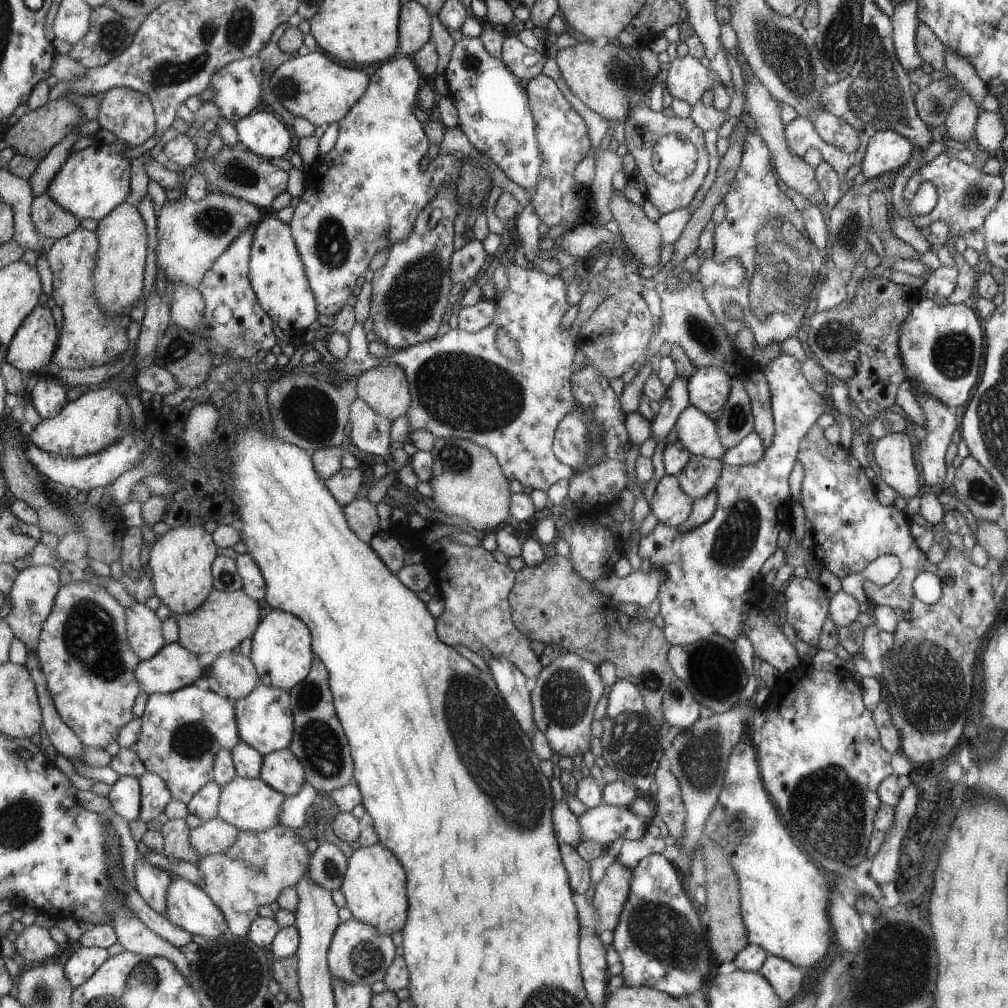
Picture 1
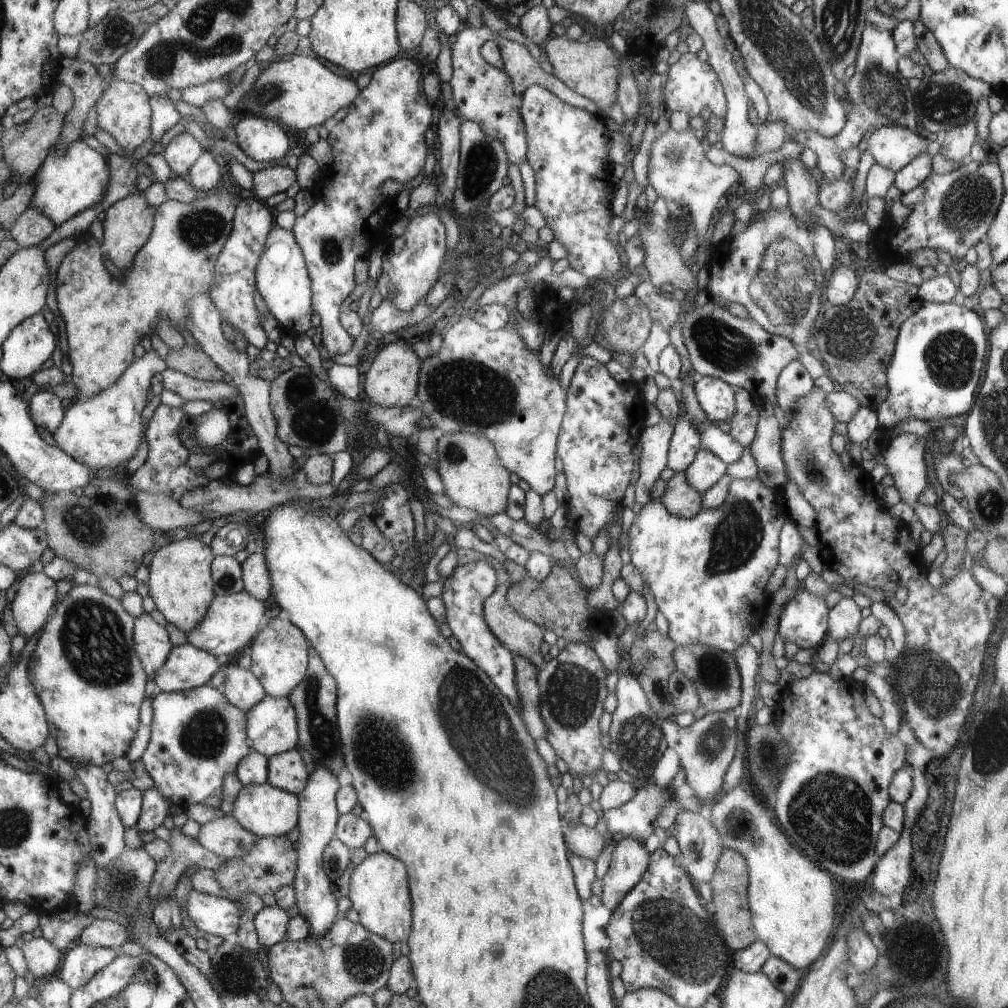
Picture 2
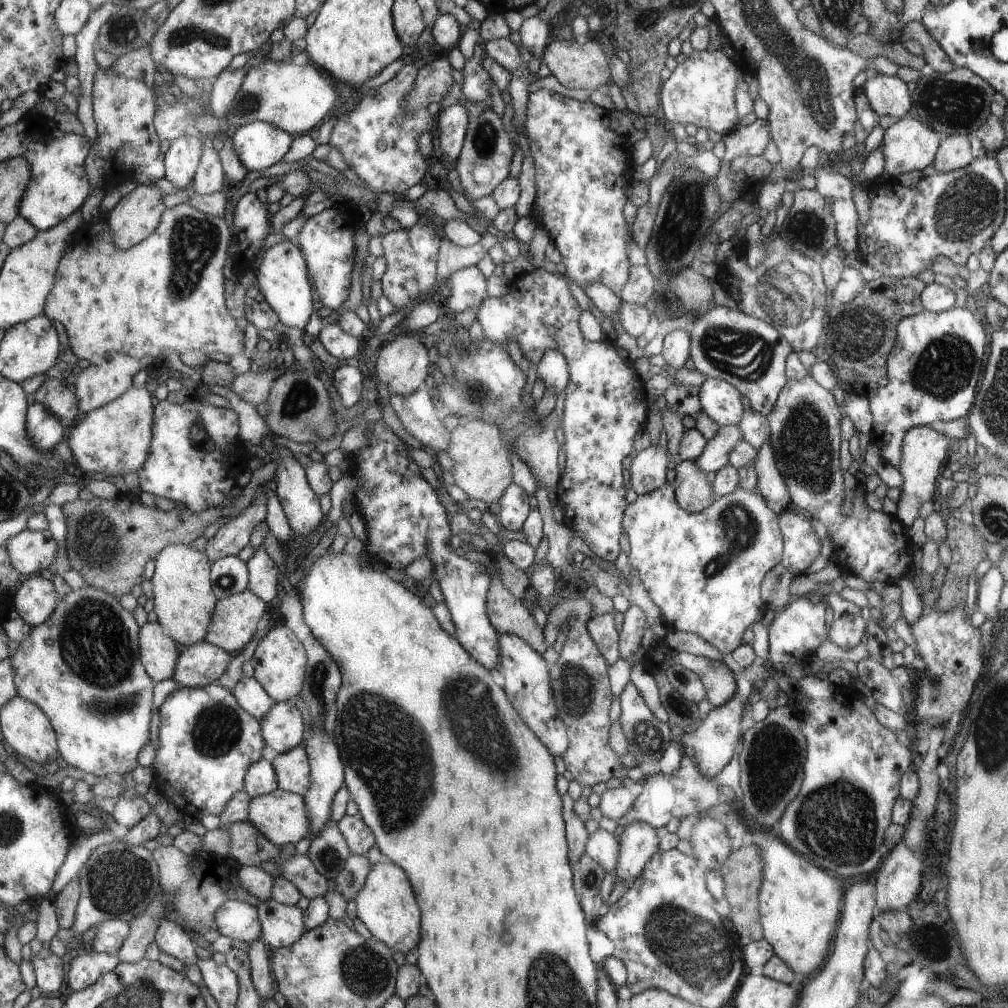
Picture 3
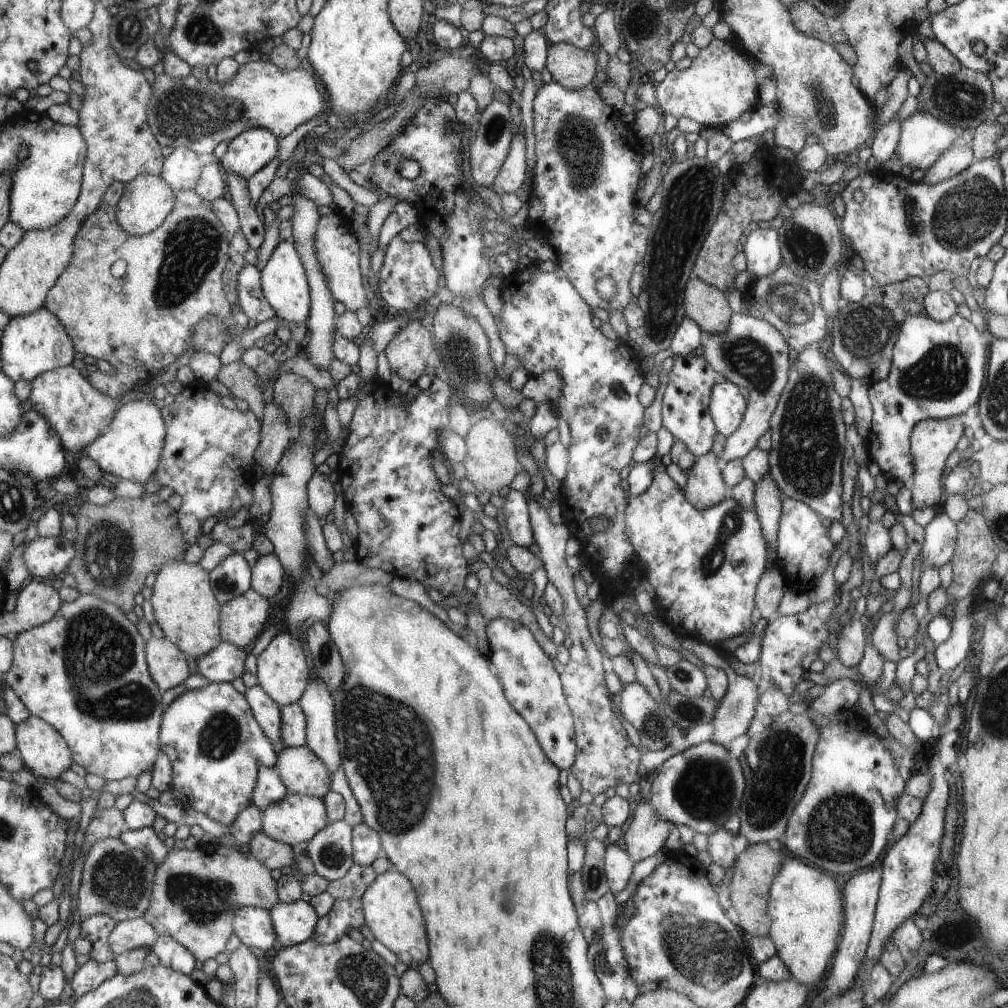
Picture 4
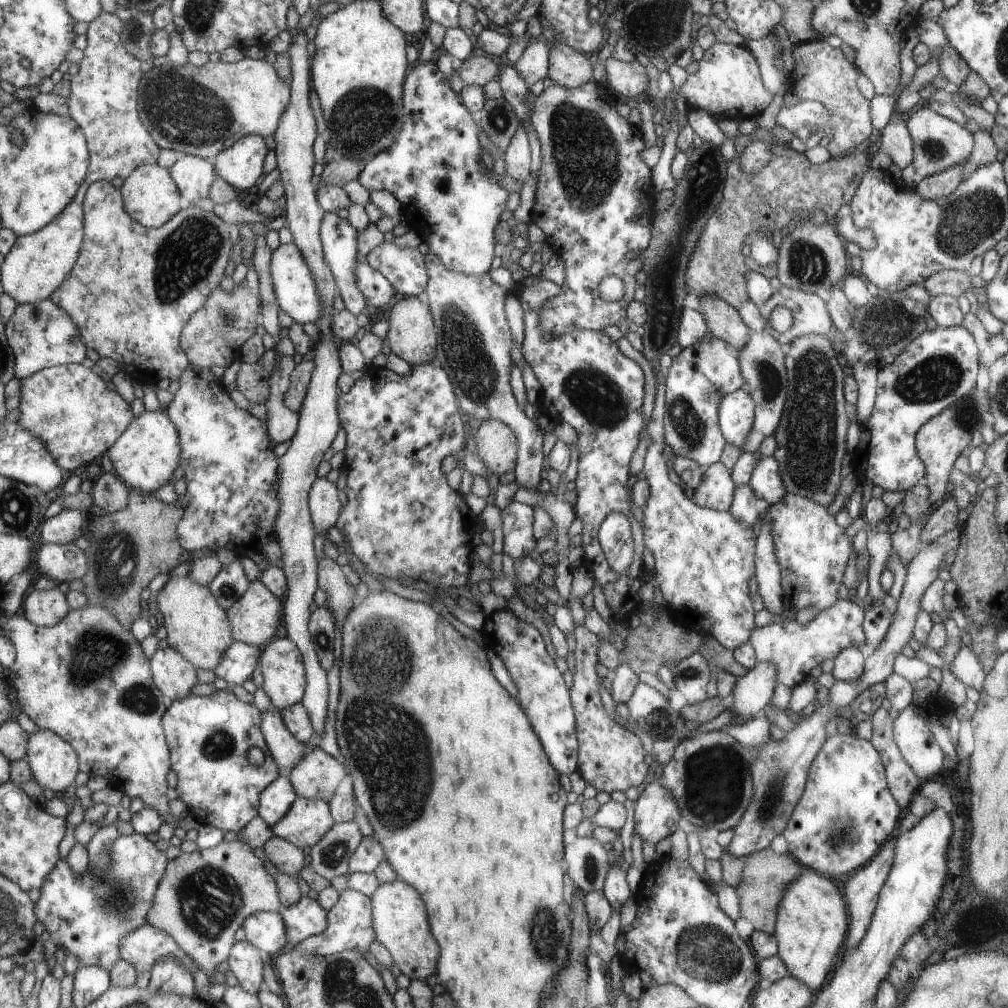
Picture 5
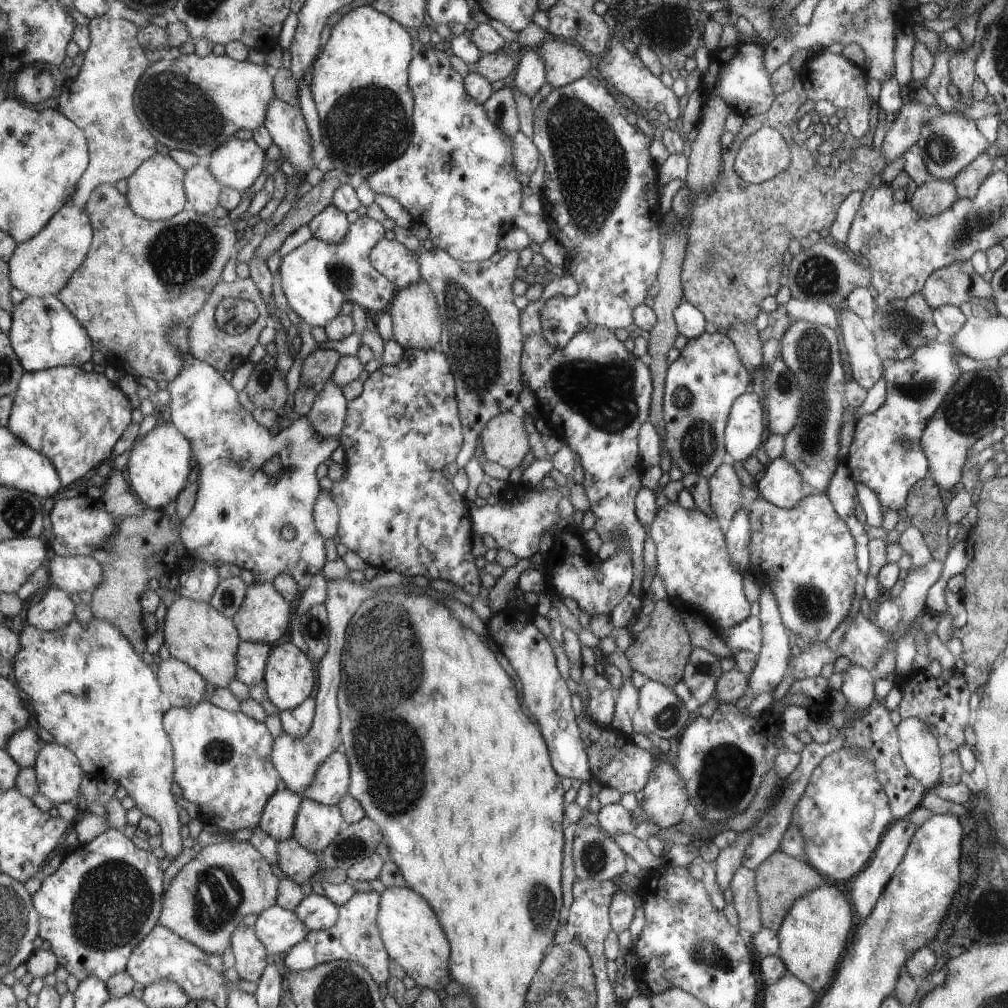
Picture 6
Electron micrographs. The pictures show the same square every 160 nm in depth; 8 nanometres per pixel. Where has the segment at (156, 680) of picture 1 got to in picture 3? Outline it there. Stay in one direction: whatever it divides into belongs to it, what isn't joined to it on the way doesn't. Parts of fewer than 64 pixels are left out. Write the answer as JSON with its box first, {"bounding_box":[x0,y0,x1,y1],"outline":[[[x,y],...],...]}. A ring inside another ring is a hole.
{"bounding_box":[173,641,230,688],"outline":[[[206,641],[187,646],[179,656],[173,680],[188,688],[218,683],[227,672],[230,659],[229,652]]]}

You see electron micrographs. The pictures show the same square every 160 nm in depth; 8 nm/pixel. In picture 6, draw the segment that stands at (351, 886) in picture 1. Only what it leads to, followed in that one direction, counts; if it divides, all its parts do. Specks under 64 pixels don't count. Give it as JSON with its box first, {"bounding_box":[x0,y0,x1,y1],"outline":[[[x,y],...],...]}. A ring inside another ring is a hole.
{"bounding_box":[378,887,451,991],"outline":[[[410,887],[387,888],[382,895],[378,924],[390,958],[403,968],[416,985],[435,991],[443,989],[451,981],[447,958],[449,944],[433,910],[415,890]]]}

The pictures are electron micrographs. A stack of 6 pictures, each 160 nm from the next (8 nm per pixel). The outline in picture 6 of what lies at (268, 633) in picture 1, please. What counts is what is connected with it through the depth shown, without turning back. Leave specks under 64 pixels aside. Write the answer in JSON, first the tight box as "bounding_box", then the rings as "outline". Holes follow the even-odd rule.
{"bounding_box":[264,641,318,712],"outline":[[[291,641],[285,642],[271,652],[264,681],[267,697],[272,704],[280,712],[292,710],[306,702],[318,687],[317,664],[311,662],[309,654],[297,648]]]}

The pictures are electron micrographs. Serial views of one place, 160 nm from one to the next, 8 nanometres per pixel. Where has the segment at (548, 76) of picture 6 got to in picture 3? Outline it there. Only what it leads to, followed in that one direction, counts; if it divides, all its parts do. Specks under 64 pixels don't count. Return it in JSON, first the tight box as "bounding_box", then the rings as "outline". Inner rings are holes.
{"bounding_box":[539,39,611,90],"outline":[[[551,39],[545,46],[543,55],[539,59],[547,65],[551,75],[557,82],[568,89],[598,90],[611,82],[610,58],[603,53],[597,42],[586,39],[558,40]]]}

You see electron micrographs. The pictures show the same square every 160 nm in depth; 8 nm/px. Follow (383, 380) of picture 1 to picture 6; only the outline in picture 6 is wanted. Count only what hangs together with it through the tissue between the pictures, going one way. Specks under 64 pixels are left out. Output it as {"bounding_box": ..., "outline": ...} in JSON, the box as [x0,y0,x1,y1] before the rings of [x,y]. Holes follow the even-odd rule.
{"bounding_box":[389,280,442,350],"outline":[[[422,280],[415,286],[399,290],[389,311],[392,317],[393,337],[403,349],[431,350],[437,347],[442,335],[441,312],[438,311],[434,292],[430,290],[425,281]]]}

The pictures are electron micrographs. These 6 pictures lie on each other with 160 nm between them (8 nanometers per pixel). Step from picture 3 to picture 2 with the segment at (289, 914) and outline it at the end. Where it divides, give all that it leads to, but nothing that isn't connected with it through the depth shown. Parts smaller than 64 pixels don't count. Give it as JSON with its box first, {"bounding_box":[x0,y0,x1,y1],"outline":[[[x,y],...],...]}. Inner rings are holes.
{"bounding_box":[254,905,291,948],"outline":[[[278,905],[266,907],[254,916],[255,925],[263,946],[270,948],[287,939],[291,916]]]}

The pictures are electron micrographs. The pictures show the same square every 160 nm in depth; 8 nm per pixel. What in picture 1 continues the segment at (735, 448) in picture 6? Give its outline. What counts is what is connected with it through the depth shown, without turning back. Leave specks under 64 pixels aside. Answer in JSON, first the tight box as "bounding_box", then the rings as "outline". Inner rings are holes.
{"bounding_box":[688,367,729,416],"outline":[[[698,367],[688,378],[690,404],[708,416],[716,416],[729,396],[727,372],[717,367]]]}

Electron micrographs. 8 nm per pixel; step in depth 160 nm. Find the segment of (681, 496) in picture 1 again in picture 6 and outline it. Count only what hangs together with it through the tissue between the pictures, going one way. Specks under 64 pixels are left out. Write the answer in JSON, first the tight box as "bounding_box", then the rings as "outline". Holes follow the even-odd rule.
{"bounding_box":[708,460,746,525],"outline":[[[729,460],[723,462],[708,479],[709,508],[715,519],[724,525],[738,513],[739,506],[744,505],[746,499],[741,494],[741,484],[731,468]]]}

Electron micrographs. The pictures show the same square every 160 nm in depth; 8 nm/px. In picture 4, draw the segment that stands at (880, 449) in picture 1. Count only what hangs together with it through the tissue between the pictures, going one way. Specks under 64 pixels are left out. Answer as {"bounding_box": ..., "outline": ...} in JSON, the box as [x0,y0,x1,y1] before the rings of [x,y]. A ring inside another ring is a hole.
{"bounding_box":[908,414,964,511],"outline":[[[964,414],[951,418],[926,419],[920,421],[910,434],[910,455],[914,460],[914,474],[908,483],[911,491],[911,511],[927,509],[937,504],[941,496],[941,472],[943,462],[949,456],[949,452],[955,448],[957,440],[963,434]]]}

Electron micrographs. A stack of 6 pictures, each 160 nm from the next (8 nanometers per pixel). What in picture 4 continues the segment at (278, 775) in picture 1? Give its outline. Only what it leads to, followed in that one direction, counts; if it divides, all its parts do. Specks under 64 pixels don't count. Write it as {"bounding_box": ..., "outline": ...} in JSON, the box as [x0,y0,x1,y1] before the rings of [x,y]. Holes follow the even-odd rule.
{"bounding_box":[276,746,331,799],"outline":[[[309,746],[278,752],[276,769],[290,793],[325,799],[331,791],[331,775],[323,760]]]}

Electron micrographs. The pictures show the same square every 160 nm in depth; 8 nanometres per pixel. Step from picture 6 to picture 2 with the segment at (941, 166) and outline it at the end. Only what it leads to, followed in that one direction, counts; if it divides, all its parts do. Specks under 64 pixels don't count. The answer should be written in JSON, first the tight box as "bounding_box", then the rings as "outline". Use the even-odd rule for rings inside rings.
{"bounding_box":[866,126,941,173],"outline":[[[883,126],[873,130],[866,142],[866,151],[874,163],[896,173],[909,164],[917,154],[926,152],[935,156],[941,147],[941,139],[928,141],[917,131],[901,126]]]}

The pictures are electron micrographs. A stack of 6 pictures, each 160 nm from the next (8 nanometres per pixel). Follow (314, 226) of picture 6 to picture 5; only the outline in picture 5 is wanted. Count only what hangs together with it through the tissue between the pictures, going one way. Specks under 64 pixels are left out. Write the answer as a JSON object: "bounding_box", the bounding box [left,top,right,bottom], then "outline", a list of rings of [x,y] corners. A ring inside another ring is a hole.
{"bounding_box":[320,212,367,316],"outline":[[[326,212],[320,229],[320,236],[324,247],[325,259],[334,273],[339,296],[344,307],[357,316],[360,312],[365,311],[367,307],[366,295],[362,292],[361,287],[358,286],[358,279],[356,278],[358,232],[353,228],[353,224],[349,220],[343,220],[339,214]]]}

